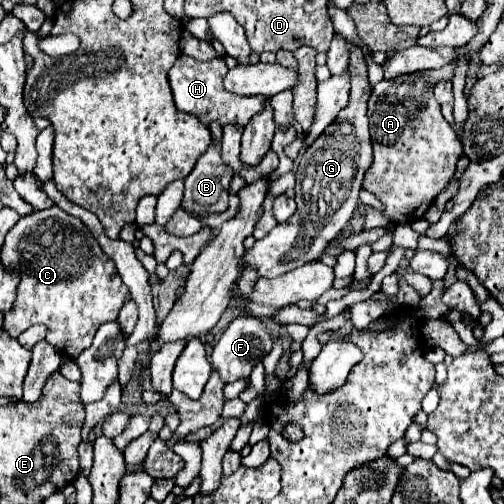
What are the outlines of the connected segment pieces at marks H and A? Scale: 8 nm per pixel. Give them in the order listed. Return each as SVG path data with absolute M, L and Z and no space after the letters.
M182 54L174 62L174 66L168 70L168 82L172 88L176 108L182 112L194 114L204 124L218 120L220 124L236 122L240 126L246 126L252 120L252 116L260 114L264 110L264 104L268 102L268 98L240 98L232 92L226 92L222 88L222 80L224 80L226 72L228 72L228 68L222 58L214 58L214 62L200 62L200 60L194 60L194 58L188 58Z
M456 62L452 66L444 66L440 70L422 70L416 74L398 76L392 80L382 80L372 86L372 94L368 98L368 120L370 120L370 136L374 146L374 162L364 176L364 188L372 192L384 206L384 214L390 222L396 224L412 224L420 220L434 198L446 188L448 180L454 174L456 162L462 156L462 144L456 132L440 114L440 104L432 98L432 86L442 80L452 80Z

